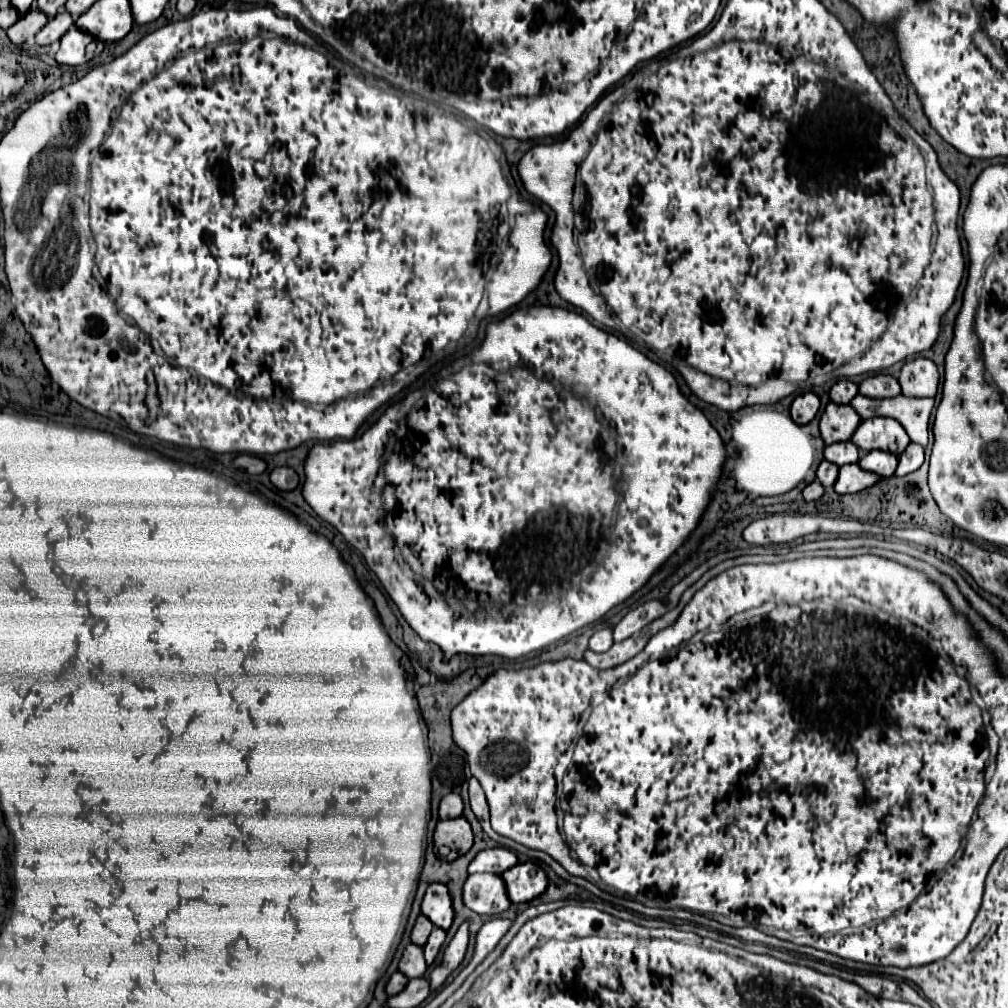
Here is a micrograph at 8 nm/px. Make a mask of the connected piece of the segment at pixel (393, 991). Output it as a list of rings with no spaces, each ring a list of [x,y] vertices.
[[[399,971],[393,973],[391,979],[389,979],[389,983],[387,983],[387,993],[389,993],[389,995],[397,995],[397,993],[401,993],[401,991],[405,989],[407,981],[409,981],[409,979],[407,979],[405,975],[401,975]]]

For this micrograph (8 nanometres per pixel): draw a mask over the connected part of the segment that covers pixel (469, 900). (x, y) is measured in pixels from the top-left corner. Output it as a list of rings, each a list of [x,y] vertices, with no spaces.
[[[493,873],[469,875],[463,885],[463,901],[479,915],[499,915],[511,907],[503,879]]]

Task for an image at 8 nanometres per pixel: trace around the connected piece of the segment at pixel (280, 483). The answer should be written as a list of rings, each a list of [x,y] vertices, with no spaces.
[[[277,467],[271,471],[271,481],[283,491],[293,491],[299,485],[299,475],[291,467]]]

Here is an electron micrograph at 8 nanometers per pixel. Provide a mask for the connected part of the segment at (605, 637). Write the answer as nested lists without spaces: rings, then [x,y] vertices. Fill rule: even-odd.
[[[601,629],[589,639],[589,649],[595,653],[603,653],[613,645],[613,635],[611,629]]]

